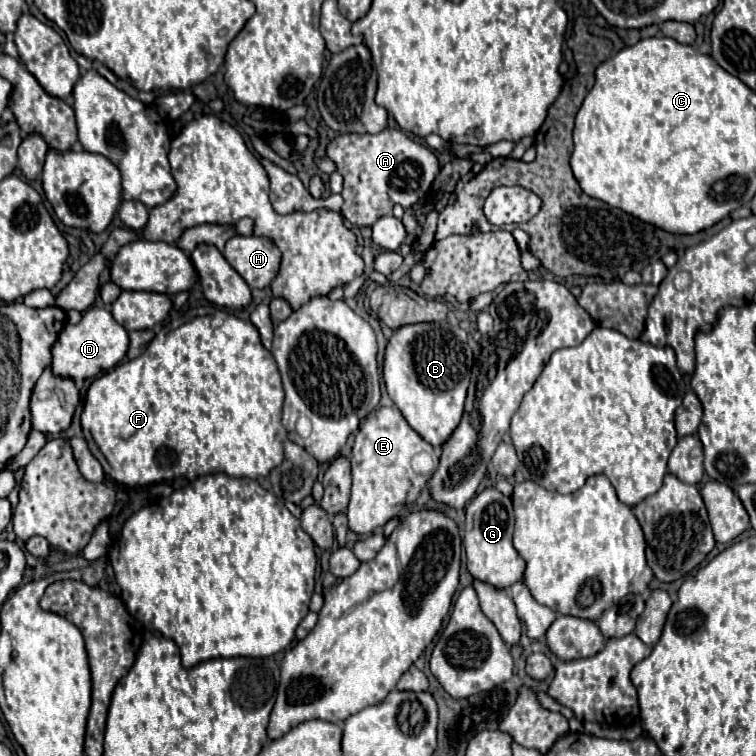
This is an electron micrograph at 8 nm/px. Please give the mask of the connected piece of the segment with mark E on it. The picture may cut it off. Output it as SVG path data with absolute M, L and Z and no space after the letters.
M395 406L369 414L361 422L351 450L353 490L347 508L349 528L359 536L373 534L377 528L383 528L387 520L399 516L403 508L411 506L437 468L435 456L433 446L407 424Z

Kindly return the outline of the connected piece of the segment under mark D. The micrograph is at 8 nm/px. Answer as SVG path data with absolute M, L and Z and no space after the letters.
M93 306L83 312L79 324L67 324L65 330L57 338L57 346L53 346L53 362L51 370L55 374L65 374L65 378L73 378L75 382L83 382L87 378L97 378L103 370L119 364L129 348L127 330L115 322L107 308Z

